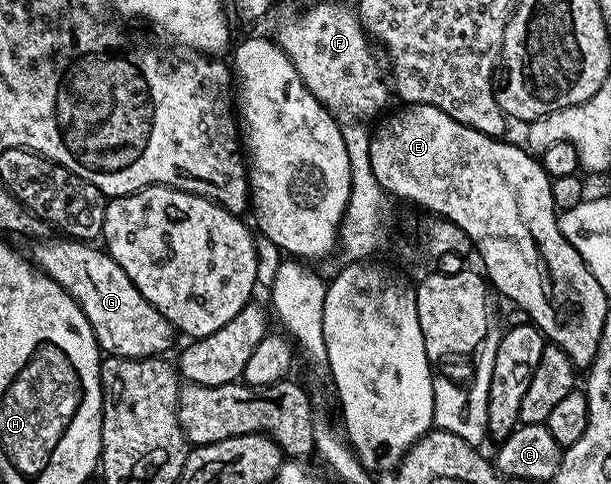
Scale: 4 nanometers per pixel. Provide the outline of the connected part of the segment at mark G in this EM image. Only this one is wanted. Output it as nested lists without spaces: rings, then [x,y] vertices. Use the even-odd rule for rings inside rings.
[[[72,239],[49,240],[34,244],[37,246],[31,252],[31,260],[42,273],[55,279],[55,283],[75,299],[75,303],[79,303],[83,315],[87,315],[87,323],[91,323],[91,331],[102,354],[110,357],[160,357],[168,354],[175,338],[172,323],[143,299],[139,287],[127,279],[127,271],[123,271],[104,248]]]

